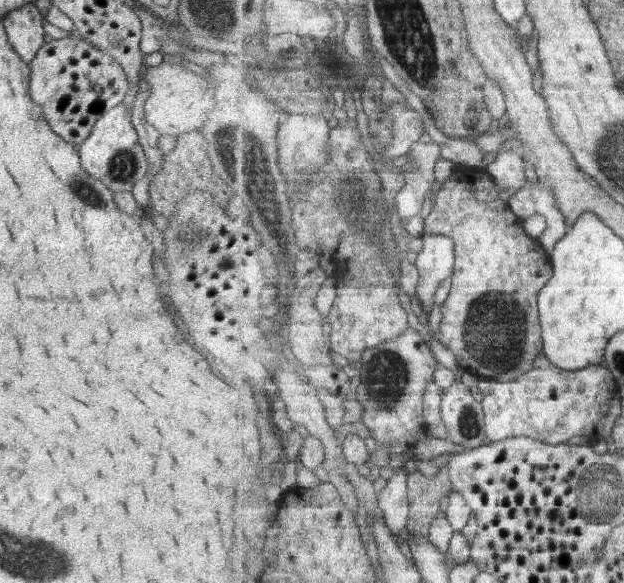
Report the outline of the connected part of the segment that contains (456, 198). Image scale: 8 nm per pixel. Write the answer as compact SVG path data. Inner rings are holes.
M457 164L455 167L446 166L443 187L437 196L437 204L425 220L425 229L429 234L451 236L451 238L457 240L457 268L453 276L454 286L452 296L441 308L444 314L441 329L439 329L433 339L439 340L445 348L452 349L459 360L459 365L467 370L467 372L475 374L479 378L484 378L491 382L519 379L521 374L525 374L525 372L529 372L533 368L533 364L536 364L535 360L537 360L538 356L546 355L546 342L543 334L544 328L539 304L542 291L549 285L549 282L554 278L556 273L554 257L547 252L547 248L545 248L539 238L533 238L527 232L525 220L511 206L505 188L496 179L496 176L486 168L467 166L467 164Z

